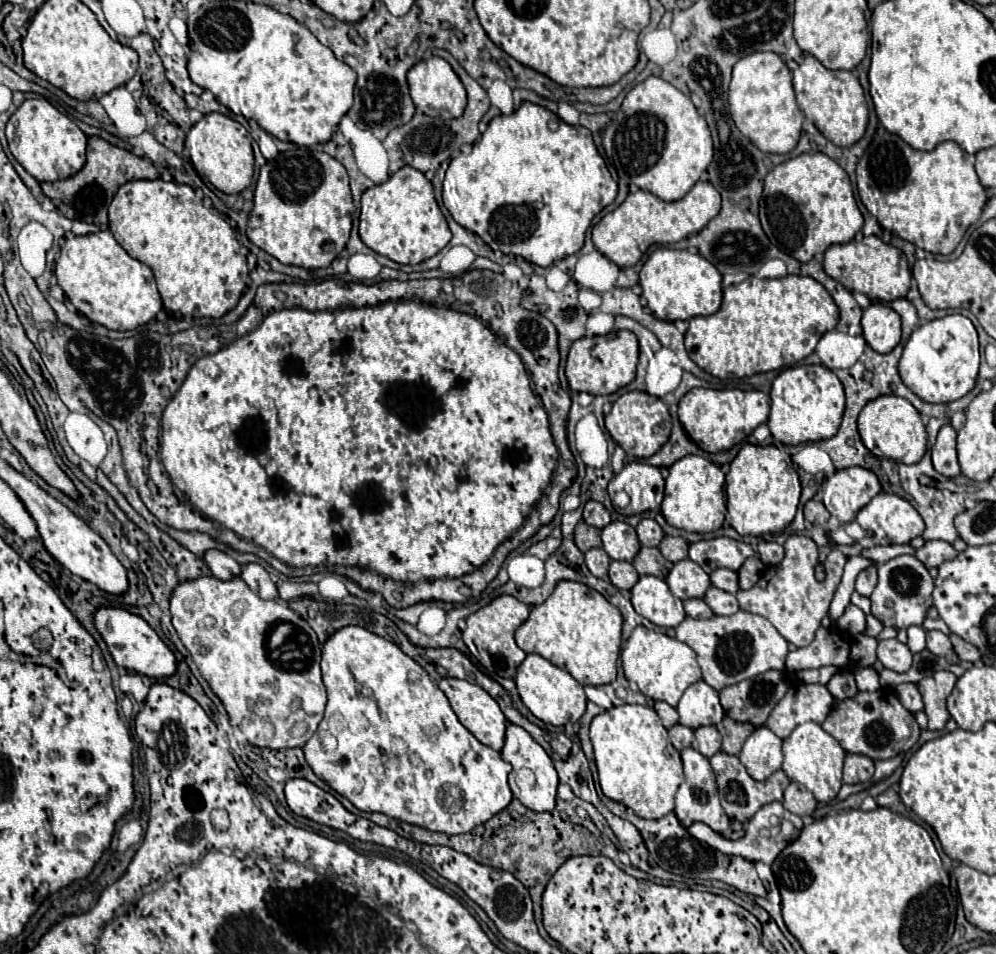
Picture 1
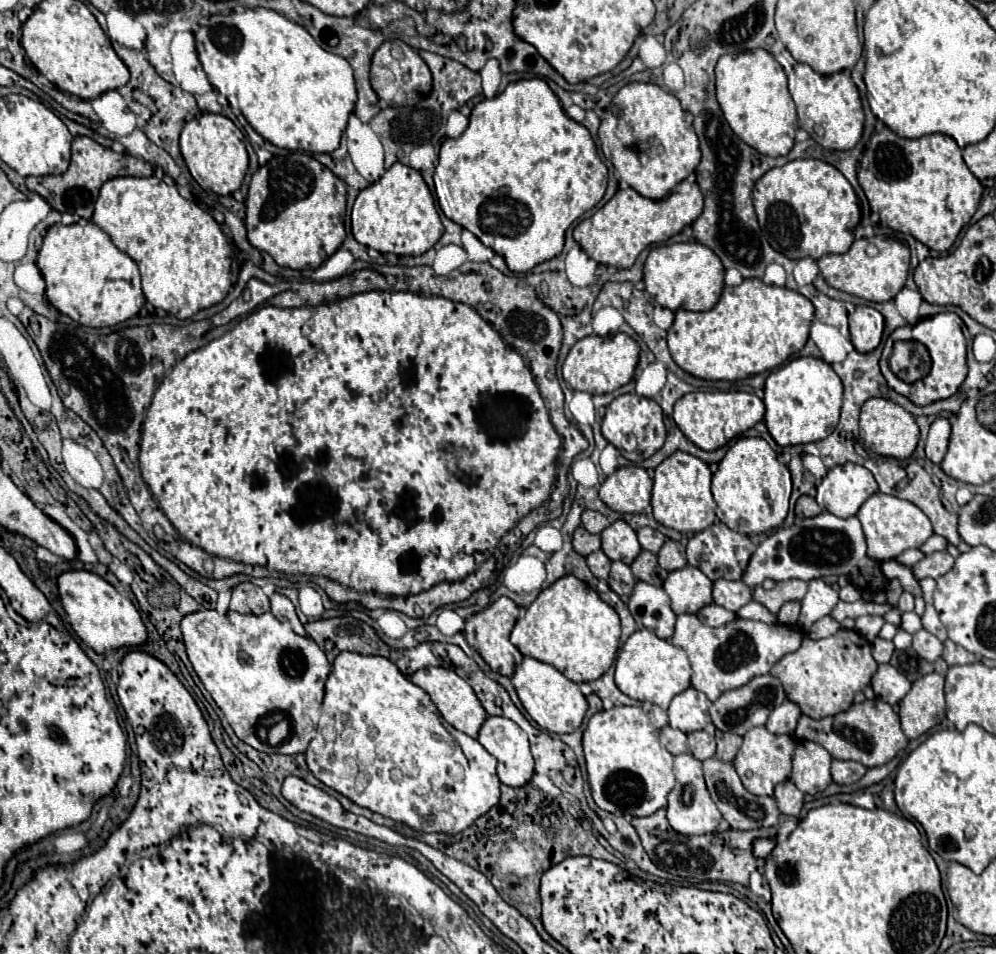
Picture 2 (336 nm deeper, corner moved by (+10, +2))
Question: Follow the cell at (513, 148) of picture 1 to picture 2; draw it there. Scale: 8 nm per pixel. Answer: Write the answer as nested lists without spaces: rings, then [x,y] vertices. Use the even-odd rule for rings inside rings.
[[[530,78],[530,80],[518,80],[518,82],[510,82],[506,86],[504,92],[500,92],[498,96],[494,98],[486,98],[482,102],[478,102],[474,108],[472,108],[472,114],[470,114],[470,124],[466,128],[466,132],[458,138],[446,138],[442,148],[440,148],[440,158],[438,158],[438,166],[436,166],[436,172],[434,172],[433,180],[436,182],[436,196],[438,196],[438,204],[442,208],[442,212],[456,224],[460,224],[462,228],[470,230],[484,246],[492,248],[496,254],[500,254],[508,268],[512,272],[528,272],[532,270],[536,264],[542,264],[554,256],[558,256],[562,252],[562,246],[564,246],[564,234],[568,230],[568,226],[578,220],[586,210],[594,208],[607,187],[607,175],[608,169],[604,166],[604,162],[600,160],[598,156],[598,150],[596,150],[596,144],[590,136],[590,132],[574,122],[572,118],[566,116],[558,96],[550,90],[550,86],[546,84],[546,80],[542,78]]]

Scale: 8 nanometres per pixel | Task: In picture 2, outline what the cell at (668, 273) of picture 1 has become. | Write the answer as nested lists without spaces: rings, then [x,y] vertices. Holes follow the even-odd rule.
[[[684,242],[684,244],[666,244],[656,246],[644,264],[644,284],[646,292],[664,308],[678,310],[710,310],[718,302],[724,288],[724,266],[720,258],[700,242]]]

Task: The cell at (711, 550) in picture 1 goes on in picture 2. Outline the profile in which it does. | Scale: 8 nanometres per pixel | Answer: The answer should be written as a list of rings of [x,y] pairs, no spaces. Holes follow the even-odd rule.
[[[716,522],[710,528],[694,534],[688,540],[688,546],[686,546],[688,564],[698,568],[698,570],[702,570],[710,580],[720,580],[720,578],[740,580],[744,570],[746,570],[746,566],[748,566],[750,556],[754,554],[754,550],[756,550],[756,544],[748,536],[730,530],[722,522]]]

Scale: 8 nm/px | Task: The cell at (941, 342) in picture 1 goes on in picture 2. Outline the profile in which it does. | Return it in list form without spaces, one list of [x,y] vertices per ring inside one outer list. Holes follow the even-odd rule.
[[[942,312],[942,314],[932,316],[932,318],[924,318],[914,326],[906,324],[902,328],[896,328],[886,340],[886,346],[884,346],[884,352],[882,352],[882,358],[880,358],[880,370],[882,370],[888,386],[894,392],[906,396],[916,406],[928,406],[928,404],[932,404],[936,400],[944,400],[944,398],[950,398],[952,394],[956,394],[960,384],[966,378],[966,372],[968,372],[968,368],[966,368],[966,338],[962,334],[960,316],[954,314],[954,312]],[[896,340],[916,340],[916,342],[922,342],[928,348],[928,352],[932,356],[932,368],[930,368],[928,376],[924,376],[922,380],[916,380],[914,384],[906,384],[898,376],[892,374],[892,370],[888,366],[888,356],[890,356],[892,344]]]

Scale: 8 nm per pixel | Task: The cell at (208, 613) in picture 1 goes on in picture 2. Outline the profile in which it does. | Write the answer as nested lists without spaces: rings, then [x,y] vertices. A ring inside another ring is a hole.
[[[198,610],[194,614],[188,614],[182,624],[184,644],[188,658],[206,686],[206,690],[212,694],[218,708],[224,712],[226,720],[234,728],[236,736],[250,744],[252,748],[272,754],[298,754],[304,752],[310,744],[310,740],[316,734],[318,720],[320,720],[320,706],[324,698],[324,684],[328,680],[328,674],[332,670],[330,662],[326,660],[326,654],[318,648],[318,644],[312,638],[298,636],[288,624],[282,624],[276,620],[270,612],[262,616],[252,614],[238,614],[228,612],[226,616],[220,616],[216,610]],[[278,722],[288,722],[288,736],[278,742],[276,746],[268,744],[268,732]]]

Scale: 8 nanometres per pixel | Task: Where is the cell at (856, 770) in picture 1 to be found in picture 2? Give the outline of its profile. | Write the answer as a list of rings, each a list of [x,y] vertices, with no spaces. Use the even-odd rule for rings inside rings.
[[[834,760],[832,762],[832,780],[840,786],[844,784],[854,784],[864,776],[866,768],[860,762],[852,760]]]

